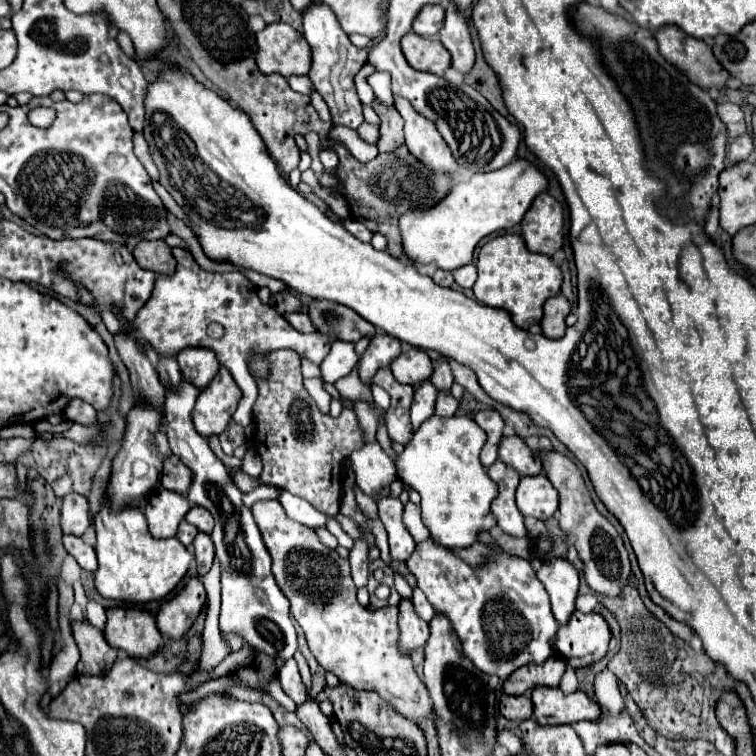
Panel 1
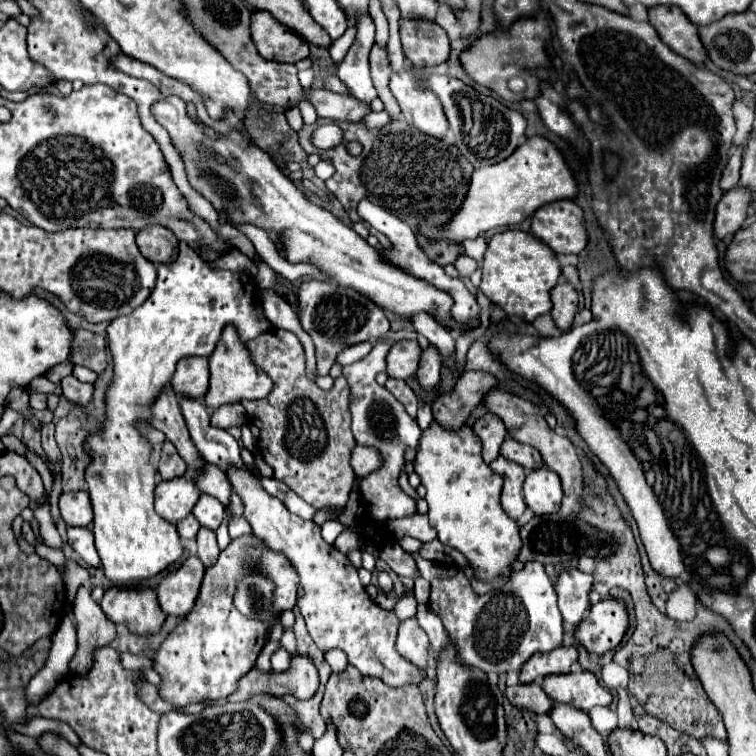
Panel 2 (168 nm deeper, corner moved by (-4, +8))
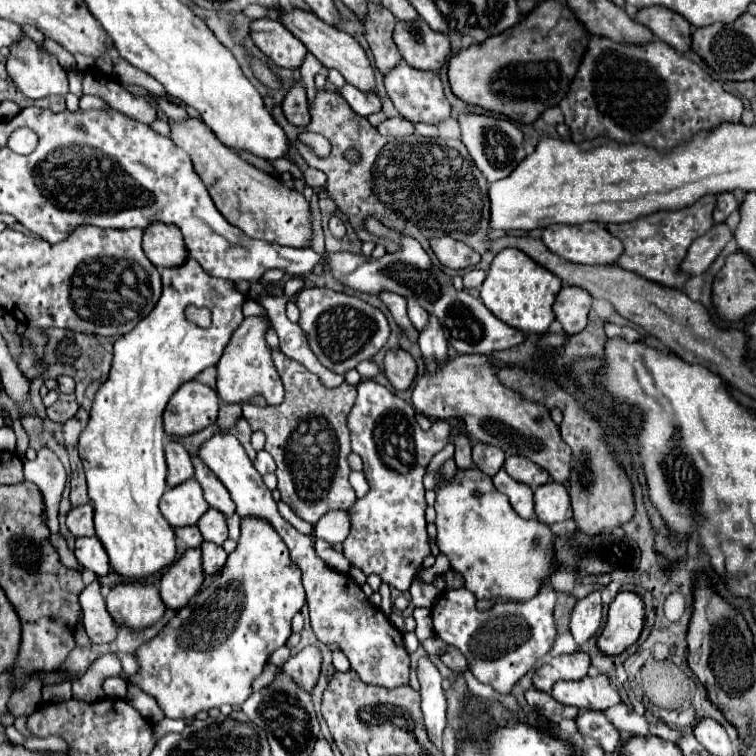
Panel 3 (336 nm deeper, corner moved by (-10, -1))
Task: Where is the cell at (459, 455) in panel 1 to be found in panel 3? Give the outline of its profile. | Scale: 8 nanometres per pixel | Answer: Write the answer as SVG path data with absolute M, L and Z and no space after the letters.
M476 468L466 474L458 472L452 484L438 488L434 508L438 548L448 558L452 570L462 574L464 588L478 600L500 596L512 602L526 602L534 598L558 570L554 562L556 534L550 526L538 520L518 518L508 498L498 494L492 480Z

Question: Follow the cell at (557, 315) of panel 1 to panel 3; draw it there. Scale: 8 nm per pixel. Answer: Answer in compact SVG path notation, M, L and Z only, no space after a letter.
M562 286L554 302L556 320L568 334L578 334L586 328L590 308L592 308L592 296L578 286Z

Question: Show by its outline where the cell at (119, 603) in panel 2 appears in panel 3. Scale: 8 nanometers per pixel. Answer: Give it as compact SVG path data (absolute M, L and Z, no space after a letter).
M150 582L116 584L110 588L106 604L118 626L128 626L134 630L156 624L166 610L158 588Z

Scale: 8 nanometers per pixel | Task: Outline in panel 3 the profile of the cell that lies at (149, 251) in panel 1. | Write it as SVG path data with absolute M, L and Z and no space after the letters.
M152 222L144 230L142 240L144 254L156 268L174 268L188 258L188 250L182 238L182 232L174 224Z

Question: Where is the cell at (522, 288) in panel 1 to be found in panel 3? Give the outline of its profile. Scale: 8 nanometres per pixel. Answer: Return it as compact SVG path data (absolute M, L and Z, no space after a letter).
M504 248L496 254L492 260L492 266L488 270L488 276L484 284L480 286L480 298L484 306L502 322L518 330L524 330L526 334L544 334L548 332L550 324L554 322L552 304L556 294L560 292L562 282L556 274L548 272L546 268L538 266L530 256L526 256L522 250L516 248Z

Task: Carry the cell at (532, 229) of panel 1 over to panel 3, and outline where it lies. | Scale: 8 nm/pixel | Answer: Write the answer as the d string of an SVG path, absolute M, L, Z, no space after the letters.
M590 222L582 226L552 224L544 228L542 240L554 254L582 264L614 264L624 252L616 236L604 226Z

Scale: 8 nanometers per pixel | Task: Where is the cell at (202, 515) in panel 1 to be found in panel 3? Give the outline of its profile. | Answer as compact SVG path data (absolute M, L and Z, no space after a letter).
M210 508L210 510L198 520L198 528L200 528L204 540L208 540L208 542L222 544L222 542L228 538L226 518L222 518L222 514L218 514L214 508Z

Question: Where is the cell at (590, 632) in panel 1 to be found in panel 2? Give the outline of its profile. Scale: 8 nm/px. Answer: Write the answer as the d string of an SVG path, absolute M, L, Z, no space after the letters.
M602 599L592 605L590 615L580 621L574 631L574 637L588 653L604 655L610 649L616 649L628 629L628 613L614 599Z

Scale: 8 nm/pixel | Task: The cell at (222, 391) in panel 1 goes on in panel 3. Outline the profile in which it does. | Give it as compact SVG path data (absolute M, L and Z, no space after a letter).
M262 316L244 318L240 328L234 332L234 338L228 342L220 362L218 362L218 396L228 402L246 402L256 394L262 394L270 406L278 406L284 398L282 382L278 378L278 372L274 368L270 346L266 344L266 332L268 332L268 320Z

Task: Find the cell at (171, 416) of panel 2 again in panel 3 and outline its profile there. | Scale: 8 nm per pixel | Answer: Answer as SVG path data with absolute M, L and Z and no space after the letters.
M192 454L192 462L194 462L194 470L196 470L196 480L200 482L200 486L204 490L204 498L210 504L210 508L216 508L226 518L236 514L236 506L230 500L230 494L226 494L226 486L222 486L222 482L218 482L218 478L214 478L214 474L210 474L210 470L206 470L206 466L202 466L202 462L196 454Z

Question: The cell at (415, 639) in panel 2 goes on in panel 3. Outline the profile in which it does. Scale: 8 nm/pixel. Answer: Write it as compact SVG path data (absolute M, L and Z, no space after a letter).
M422 658L418 662L418 680L422 694L422 714L428 738L432 744L442 750L442 730L446 726L446 696L440 686L442 676L438 668L430 662L430 658Z

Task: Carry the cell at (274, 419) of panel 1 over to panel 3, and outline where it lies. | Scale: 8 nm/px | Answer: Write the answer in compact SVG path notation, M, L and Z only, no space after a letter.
M272 352L272 360L284 384L284 392L286 392L284 402L278 404L276 408L242 408L242 412L244 412L244 418L250 422L252 430L262 430L266 434L264 450L270 452L278 464L276 478L278 478L278 490L280 490L282 502L292 506L298 518L314 526L326 512L348 510L356 500L354 488L348 482L350 468L346 462L348 454L352 452L346 418L356 400L356 386L350 386L344 382L338 388L324 388L316 374L306 370L300 362L284 356L282 352Z

